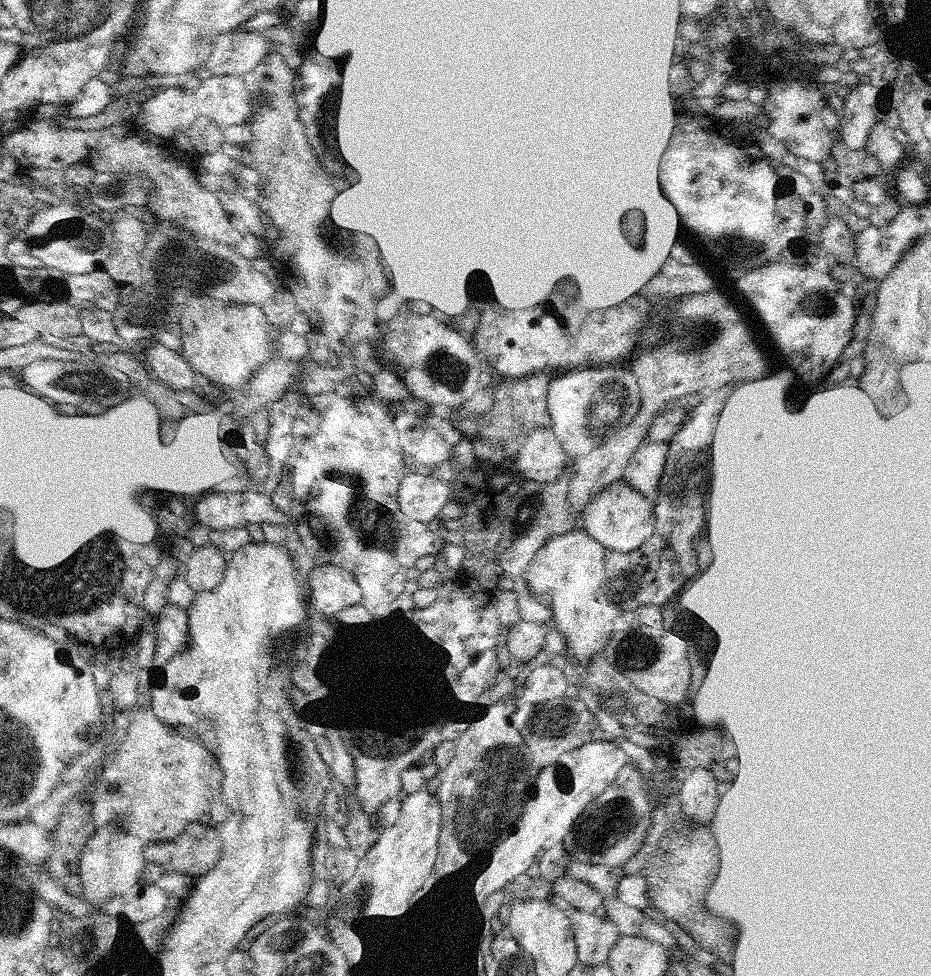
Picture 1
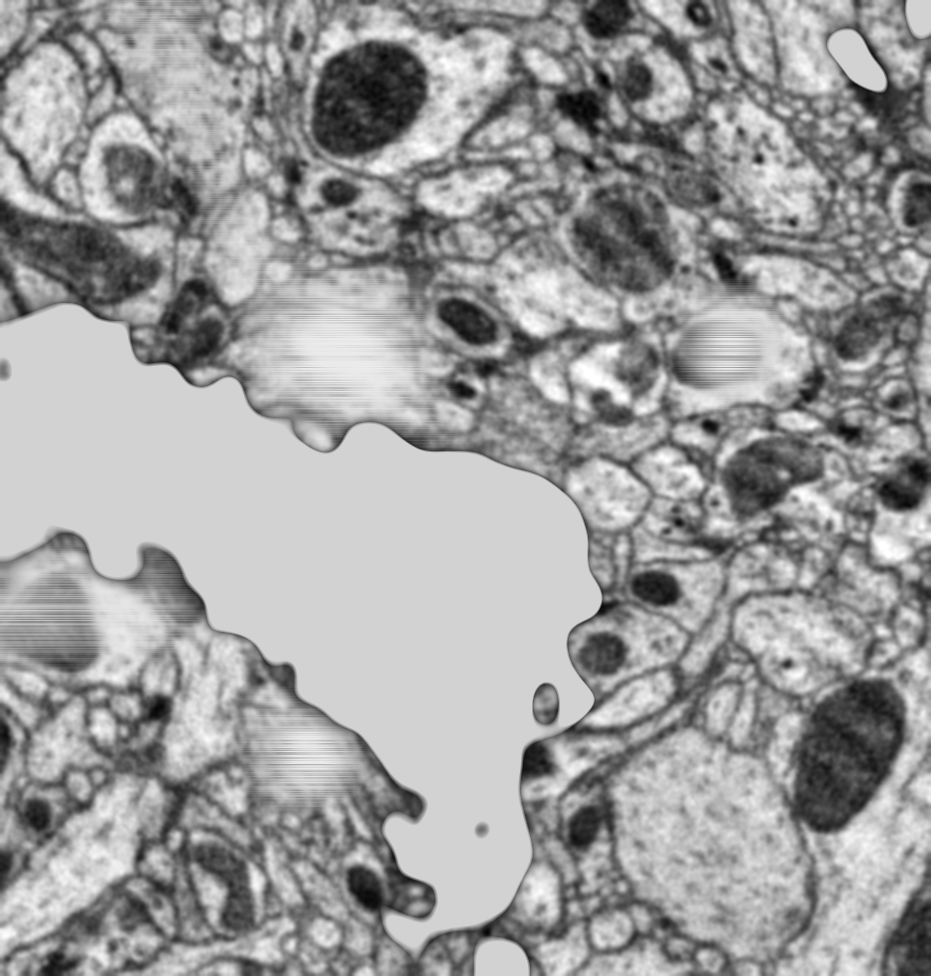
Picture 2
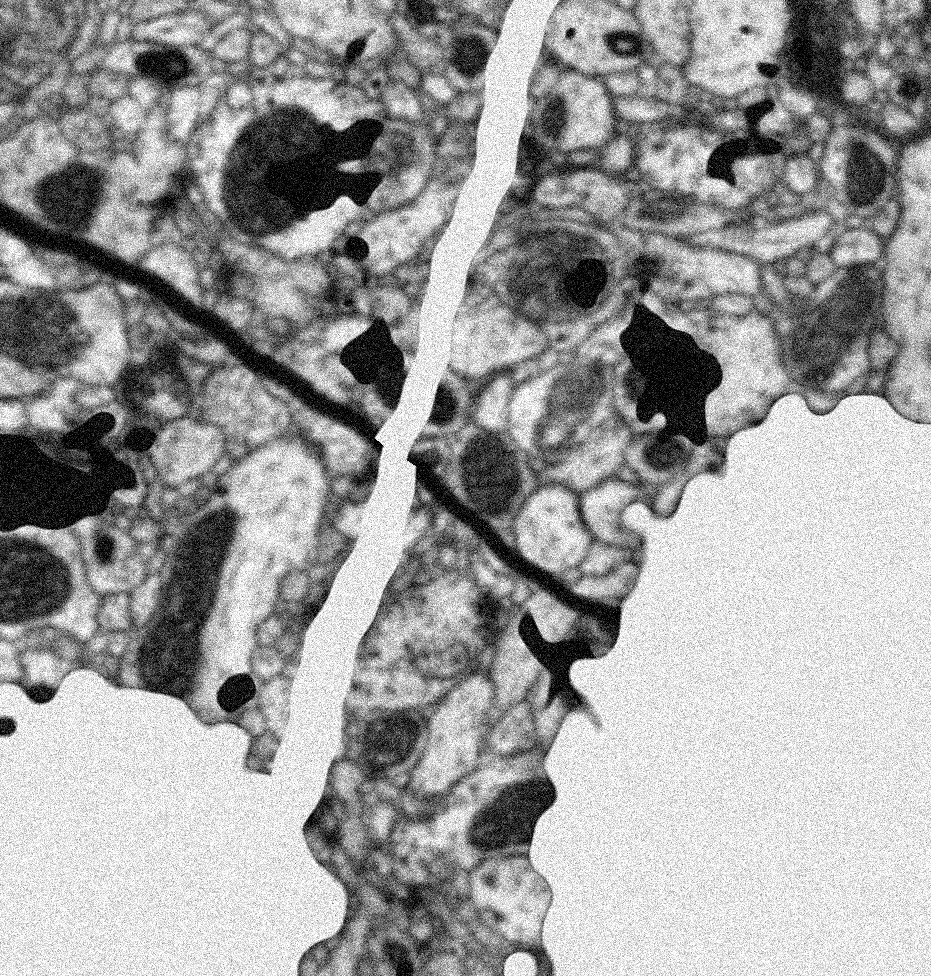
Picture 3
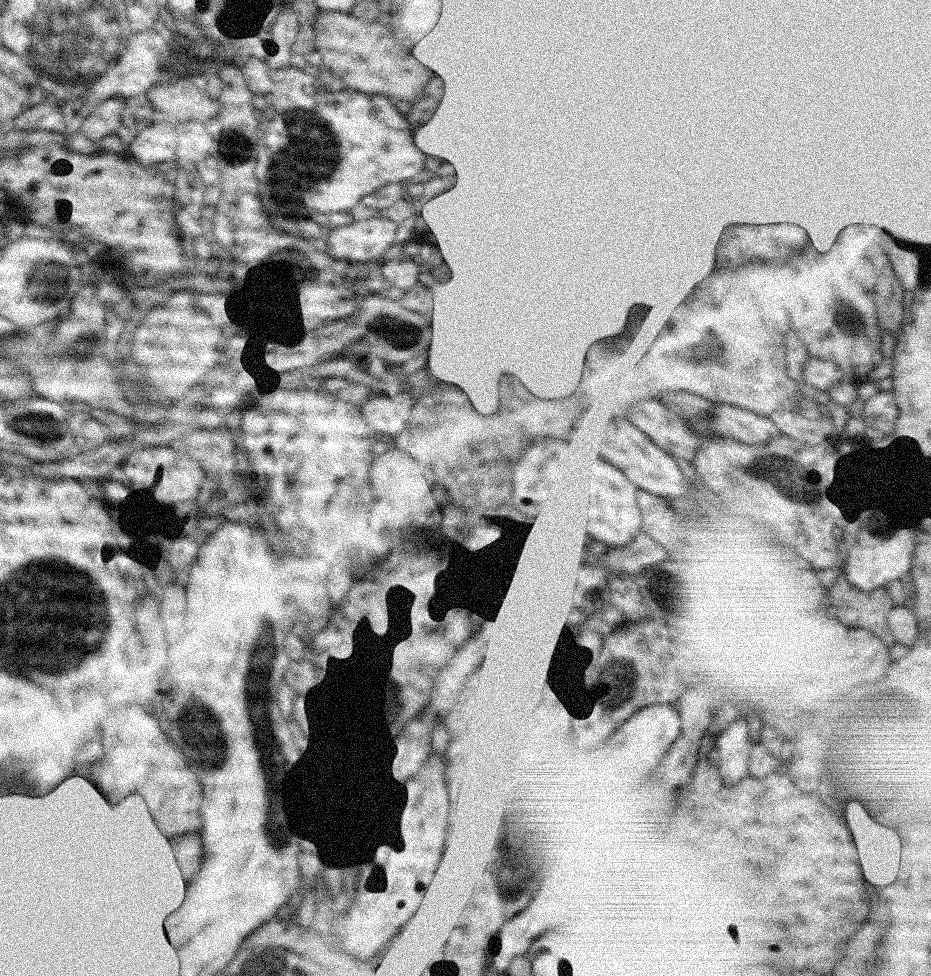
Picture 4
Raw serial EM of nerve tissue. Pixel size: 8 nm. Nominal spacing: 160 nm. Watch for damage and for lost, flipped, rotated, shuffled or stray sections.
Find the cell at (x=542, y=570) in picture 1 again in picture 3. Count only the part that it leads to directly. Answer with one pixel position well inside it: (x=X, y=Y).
(x=549, y=537)

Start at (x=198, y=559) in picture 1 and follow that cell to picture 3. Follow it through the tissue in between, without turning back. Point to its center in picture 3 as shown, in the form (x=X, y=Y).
(x=145, y=598)

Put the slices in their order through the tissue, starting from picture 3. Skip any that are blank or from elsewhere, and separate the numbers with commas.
3, 2, 4, 1

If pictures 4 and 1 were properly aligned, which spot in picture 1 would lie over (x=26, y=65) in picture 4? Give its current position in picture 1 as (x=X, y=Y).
(x=14, y=25)

